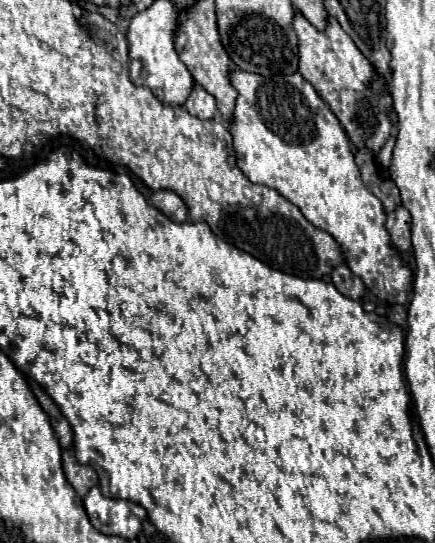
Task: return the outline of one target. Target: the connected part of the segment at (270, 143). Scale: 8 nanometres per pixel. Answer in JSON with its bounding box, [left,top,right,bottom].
[230,68,412,304]

